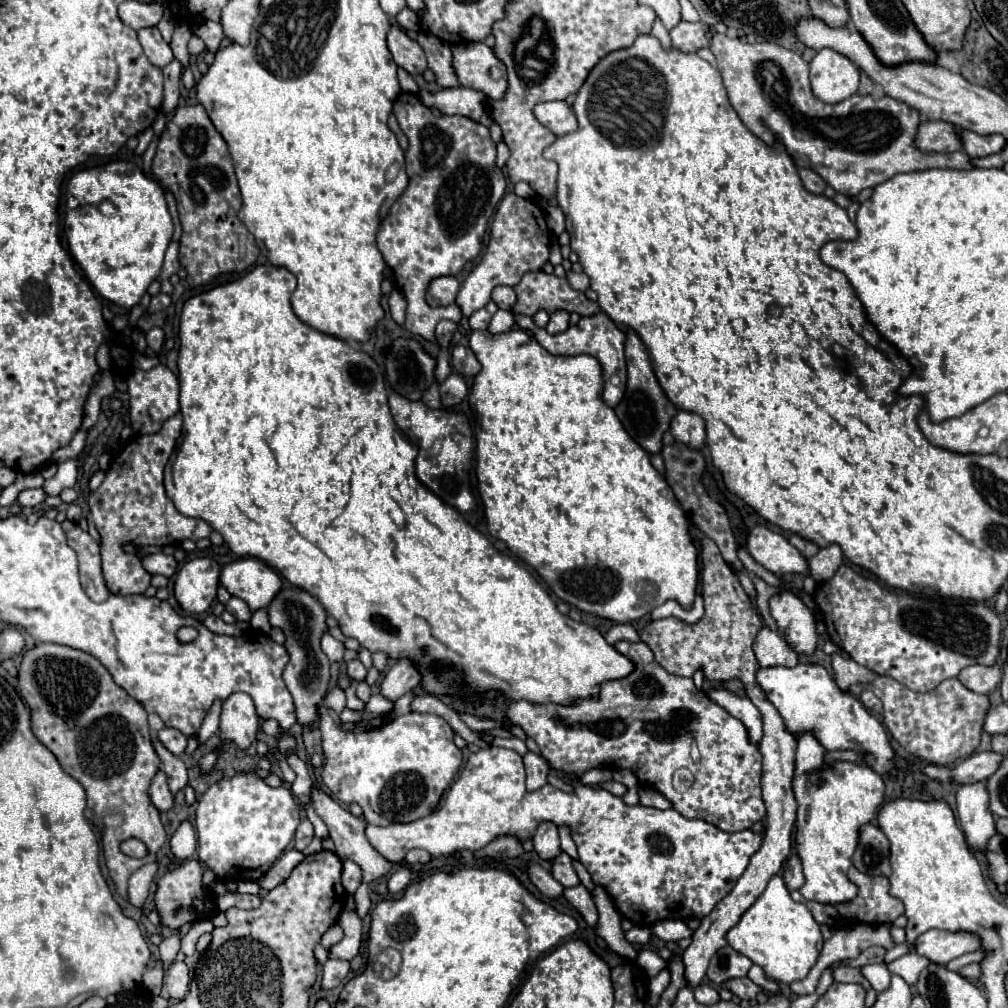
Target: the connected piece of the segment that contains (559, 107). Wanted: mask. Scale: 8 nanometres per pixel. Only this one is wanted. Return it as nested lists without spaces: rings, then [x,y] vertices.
[[[542,102],[534,108],[534,116],[556,136],[564,136],[578,128],[576,116],[566,102]]]

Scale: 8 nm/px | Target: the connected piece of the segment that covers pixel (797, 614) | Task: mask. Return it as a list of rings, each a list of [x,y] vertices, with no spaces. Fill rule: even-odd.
[[[782,592],[770,600],[772,618],[780,634],[796,654],[812,654],[818,644],[816,620],[804,602],[792,592]]]

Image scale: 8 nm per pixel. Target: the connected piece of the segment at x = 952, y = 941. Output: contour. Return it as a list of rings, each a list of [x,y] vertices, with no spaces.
[[[928,930],[916,938],[916,952],[926,956],[936,964],[948,964],[950,960],[976,952],[982,948],[982,940],[970,932],[948,932],[948,930]]]

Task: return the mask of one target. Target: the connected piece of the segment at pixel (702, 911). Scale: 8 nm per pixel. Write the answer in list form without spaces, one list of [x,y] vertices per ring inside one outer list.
[[[486,748],[468,756],[464,770],[458,780],[448,790],[446,802],[440,810],[434,810],[426,818],[414,820],[410,824],[390,824],[390,826],[372,826],[368,824],[366,836],[370,844],[388,860],[402,862],[406,852],[412,848],[428,850],[432,856],[450,856],[460,850],[480,850],[498,836],[514,836],[524,842],[536,834],[536,828],[542,822],[552,822],[556,826],[568,826],[572,840],[578,848],[578,858],[584,868],[590,872],[592,880],[608,892],[624,918],[636,926],[652,926],[658,920],[688,920],[692,916],[704,918],[714,906],[734,888],[742,872],[746,870],[750,856],[758,852],[762,844],[762,834],[752,830],[742,830],[728,834],[704,820],[684,818],[674,808],[656,810],[648,806],[628,806],[622,798],[610,794],[604,788],[574,784],[574,792],[562,792],[550,784],[526,792],[526,772],[522,756],[506,748]]]

